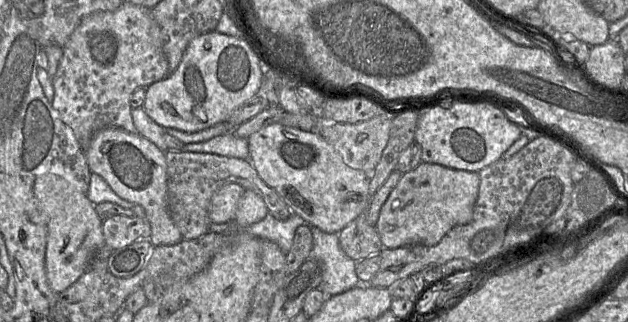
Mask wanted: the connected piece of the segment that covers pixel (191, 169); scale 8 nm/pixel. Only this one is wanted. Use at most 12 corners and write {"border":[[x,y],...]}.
{"border":[[168,151],[167,205],[183,239],[210,231],[213,195],[236,183],[274,218],[292,212],[249,159]]}

